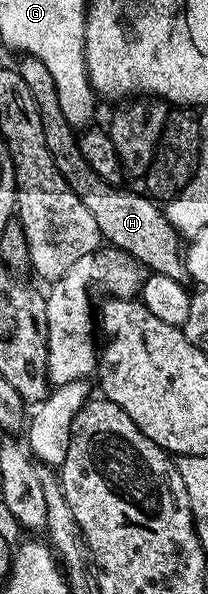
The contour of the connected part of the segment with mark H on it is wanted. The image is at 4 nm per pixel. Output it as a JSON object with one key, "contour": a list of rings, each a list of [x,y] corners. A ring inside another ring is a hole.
{"contour":[[[21,55],[19,60],[18,70],[22,78],[26,78],[26,86],[30,86],[30,94],[34,94],[34,103],[38,105],[38,115],[42,118],[46,150],[50,150],[50,158],[54,158],[58,174],[62,174],[70,190],[74,190],[74,194],[82,198],[82,206],[86,206],[86,210],[94,214],[94,222],[98,222],[101,237],[111,247],[133,256],[149,273],[181,282],[187,281],[189,274],[186,248],[180,233],[164,215],[163,207],[147,195],[139,196],[136,192],[127,192],[124,186],[106,183],[94,171],[80,152],[80,142],[73,125],[68,124],[66,114],[62,114],[62,106],[58,103],[58,86],[54,86],[50,70],[46,70],[40,60],[34,60],[31,56]]]}

